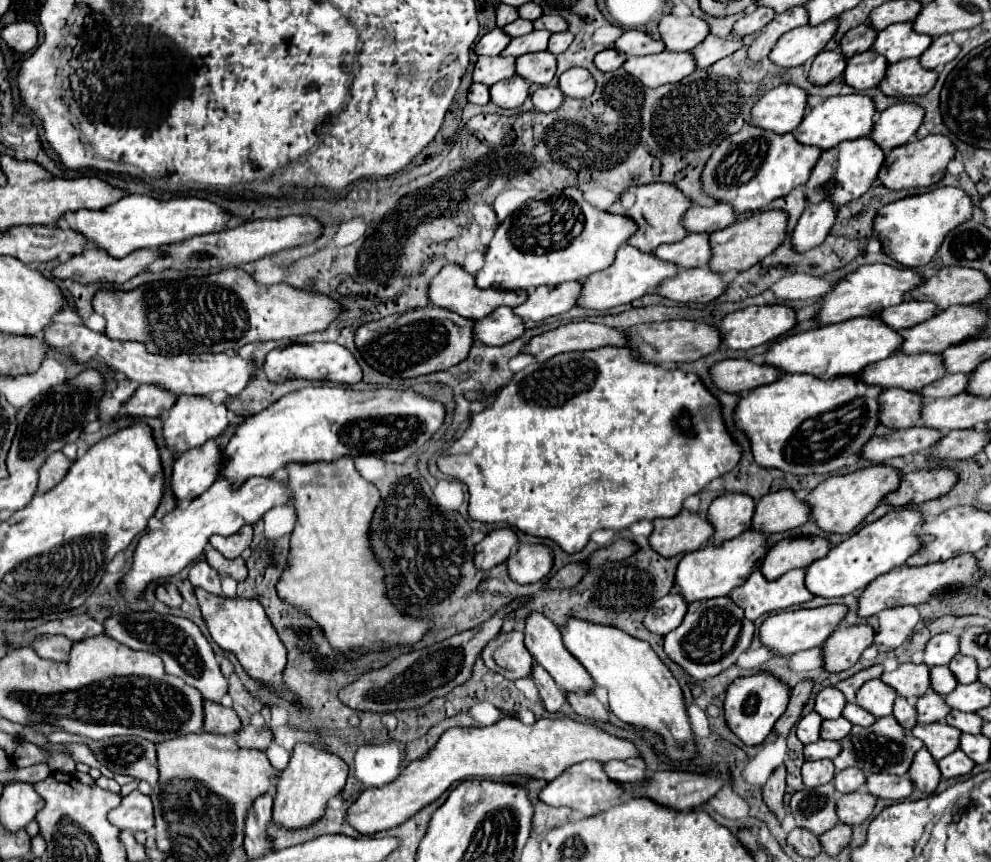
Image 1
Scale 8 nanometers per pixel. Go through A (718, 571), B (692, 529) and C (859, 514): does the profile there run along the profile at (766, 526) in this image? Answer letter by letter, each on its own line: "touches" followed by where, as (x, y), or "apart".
A: touches (758, 532)
B: apart
C: touches (807, 505)

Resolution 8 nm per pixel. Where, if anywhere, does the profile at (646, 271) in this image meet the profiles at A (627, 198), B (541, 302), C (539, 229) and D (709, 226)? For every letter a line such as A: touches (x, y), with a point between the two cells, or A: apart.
A: touches (638, 249)
B: touches (578, 294)
C: touches (608, 265)
D: apart

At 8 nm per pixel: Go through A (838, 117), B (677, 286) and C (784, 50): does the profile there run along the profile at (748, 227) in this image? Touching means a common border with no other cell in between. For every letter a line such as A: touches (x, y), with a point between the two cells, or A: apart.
A: apart
B: touches (714, 271)
C: apart

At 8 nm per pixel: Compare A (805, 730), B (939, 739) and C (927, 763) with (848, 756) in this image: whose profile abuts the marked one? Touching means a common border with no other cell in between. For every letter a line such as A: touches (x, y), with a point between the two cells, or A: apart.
A: apart
B: touches (917, 738)
C: touches (913, 758)

